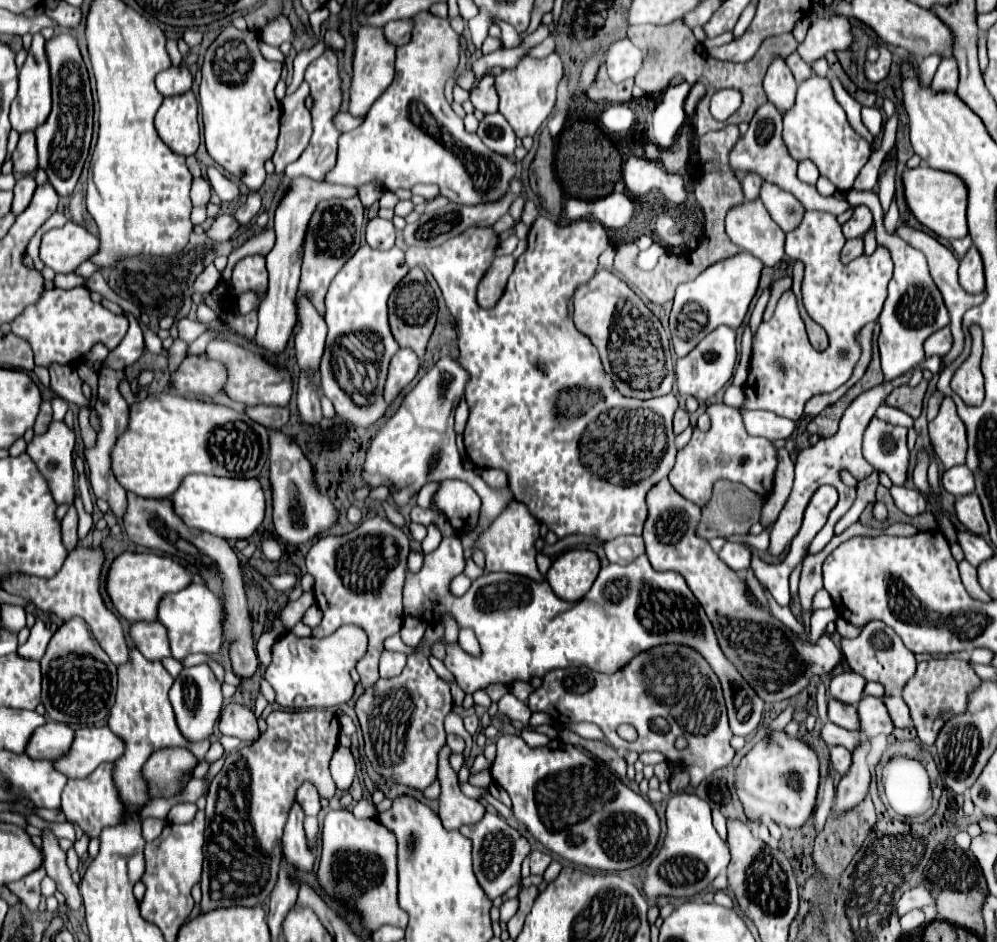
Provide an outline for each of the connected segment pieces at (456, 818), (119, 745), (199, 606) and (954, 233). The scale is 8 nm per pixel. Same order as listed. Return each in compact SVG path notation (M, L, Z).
M442 746L440 760L438 760L438 778L442 784L438 816L446 830L458 830L464 824L480 822L484 818L486 810L484 810L482 802L466 798L462 794L462 790L458 788L456 772L448 764L450 754L452 754L452 750L448 746Z
M108 726L80 728L76 730L70 754L56 760L54 766L66 772L68 778L84 778L102 762L116 762L124 754L124 746L124 740L116 736Z
M194 582L180 592L166 594L166 598L162 598L162 602L160 602L158 622L162 622L168 628L170 648L172 648L172 656L176 660L184 660L188 654L206 654L206 656L218 654L226 642L224 600L218 594L210 592L206 584Z
M918 166L912 170L904 170L904 192L908 208L914 212L914 216L938 236L954 240L964 238L968 234L968 188L960 176L934 168L930 170L930 166Z

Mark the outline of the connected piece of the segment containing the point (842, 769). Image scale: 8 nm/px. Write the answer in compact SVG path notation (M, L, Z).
M832 746L830 754L832 754L832 762L834 762L836 772L840 776L844 776L850 770L850 766L852 766L852 754L846 748L842 748L842 746Z

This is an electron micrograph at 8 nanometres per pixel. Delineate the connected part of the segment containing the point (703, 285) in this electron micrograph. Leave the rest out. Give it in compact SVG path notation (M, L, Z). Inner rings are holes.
M738 252L732 258L724 258L708 266L696 280L684 282L678 286L674 296L674 306L670 314L670 332L672 346L678 358L686 356L696 348L700 340L704 340L716 326L726 324L730 328L738 328L744 322L748 306L758 290L760 274L764 264L748 252Z

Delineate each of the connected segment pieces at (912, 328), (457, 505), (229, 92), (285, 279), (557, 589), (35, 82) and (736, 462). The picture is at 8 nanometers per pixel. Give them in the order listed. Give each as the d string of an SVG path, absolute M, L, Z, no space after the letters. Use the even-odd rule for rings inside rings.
M851 189L846 196L847 202L856 207L858 205L866 205L870 208L874 226L876 231L876 240L880 246L888 248L892 254L892 262L894 271L890 284L888 284L888 300L886 306L880 314L880 336L878 336L878 348L880 348L880 360L882 360L882 370L884 370L884 380L892 380L896 376L902 376L904 372L912 370L916 364L920 364L924 360L924 342L930 334L934 334L936 330L944 328L950 324L946 306L942 302L942 296L938 292L938 288L934 286L930 274L928 274L928 266L926 266L926 258L920 250L912 248L908 242L904 242L902 238L890 234L884 228L884 220L882 220L883 210L879 202L877 192L856 191Z
M456 478L444 480L432 500L436 508L450 518L458 534L470 532L476 528L478 512L480 512L480 496L466 482L456 480ZM458 518L464 522L462 526L458 526L456 522Z
M228 26L220 32L220 36L210 44L202 64L202 82L200 82L200 106L204 118L204 134L206 134L206 148L214 162L218 162L226 172L236 176L242 184L250 190L258 190L266 180L264 162L274 156L276 140L280 132L280 116L282 104L274 96L276 82L280 80L280 62L268 62L258 50L258 34L248 30L236 30Z
M296 178L290 186L290 192L284 196L280 206L276 208L274 216L274 230L276 230L276 244L272 252L266 256L266 266L270 274L270 284L268 284L268 294L264 302L258 308L258 332L256 332L256 342L272 352L284 350L292 328L296 324L296 306L294 306L294 296L300 280L300 256L302 256L302 234L306 232L310 214L314 212L314 206L320 200L328 198L352 198L358 196L356 188L350 186L334 186L328 182L310 182L308 178Z
M570 550L554 560L546 580L554 594L566 602L578 602L586 596L600 570L600 560L590 550Z
M34 34L28 58L24 62L24 66L20 68L20 90L16 100L12 102L12 110L10 110L10 122L12 128L22 134L22 132L30 132L36 130L38 126L42 126L50 114L50 70L48 70L48 62L46 62L46 54L44 54L44 38L42 34Z
M712 404L706 410L710 414L712 426L708 432L694 428L690 442L678 450L676 466L670 472L672 486L686 496L686 492L712 492L714 482L734 480L746 484L760 496L770 496L774 470L776 470L776 448L766 438L754 438L744 430L742 416L738 408L726 404Z

